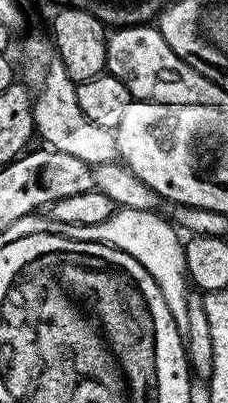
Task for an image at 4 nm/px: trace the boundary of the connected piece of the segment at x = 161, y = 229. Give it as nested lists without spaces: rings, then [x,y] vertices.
[[[117,208],[115,213],[104,223],[92,223],[88,227],[83,225],[65,225],[59,221],[50,221],[49,232],[61,233],[62,236],[73,241],[87,241],[88,243],[100,243],[112,245],[114,248],[132,255],[148,275],[160,287],[160,295],[164,295],[164,303],[168,303],[168,311],[172,311],[172,319],[179,325],[185,326],[188,315],[188,299],[191,290],[188,286],[188,274],[186,272],[186,250],[183,242],[178,242],[179,230],[169,220],[166,221],[154,209],[136,211],[135,209]]]

